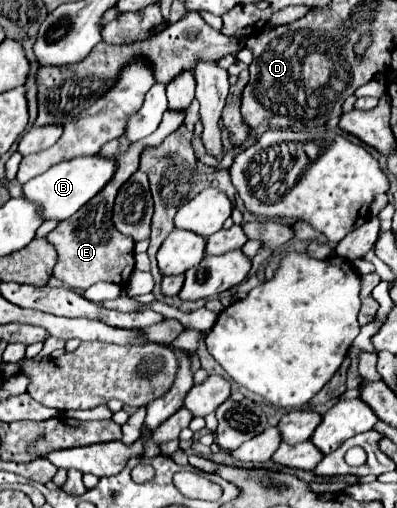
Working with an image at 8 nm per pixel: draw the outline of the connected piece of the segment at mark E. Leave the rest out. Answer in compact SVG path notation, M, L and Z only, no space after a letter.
M168 110L154 134L130 144L130 148L126 152L116 154L114 156L114 162L116 162L114 178L110 178L110 182L90 202L86 202L86 206L82 206L82 210L78 210L78 214L74 214L74 218L60 222L46 236L46 240L58 252L58 262L53 269L55 278L64 282L66 286L72 286L74 290L86 290L98 280L108 280L108 282L116 282L116 284L128 282L128 276L134 270L134 240L120 234L114 228L114 224L112 224L112 204L114 204L118 188L138 170L142 152L150 146L160 146L164 142L164 138L182 124L182 120L184 120L184 112L170 112Z

